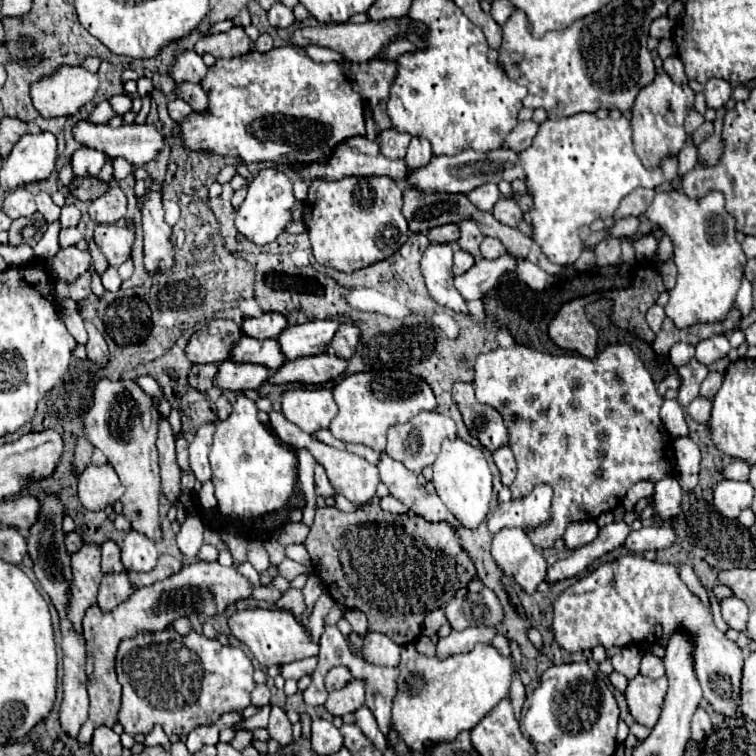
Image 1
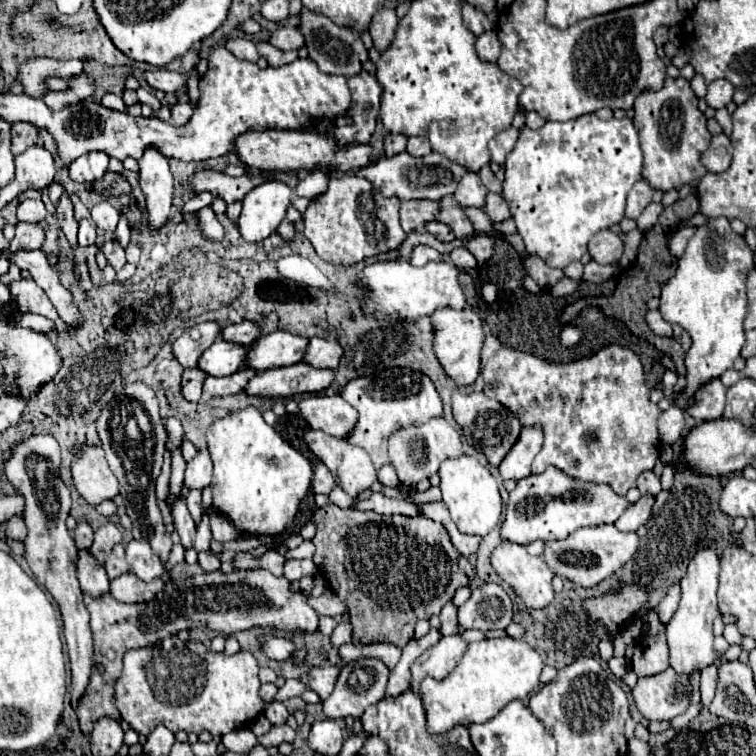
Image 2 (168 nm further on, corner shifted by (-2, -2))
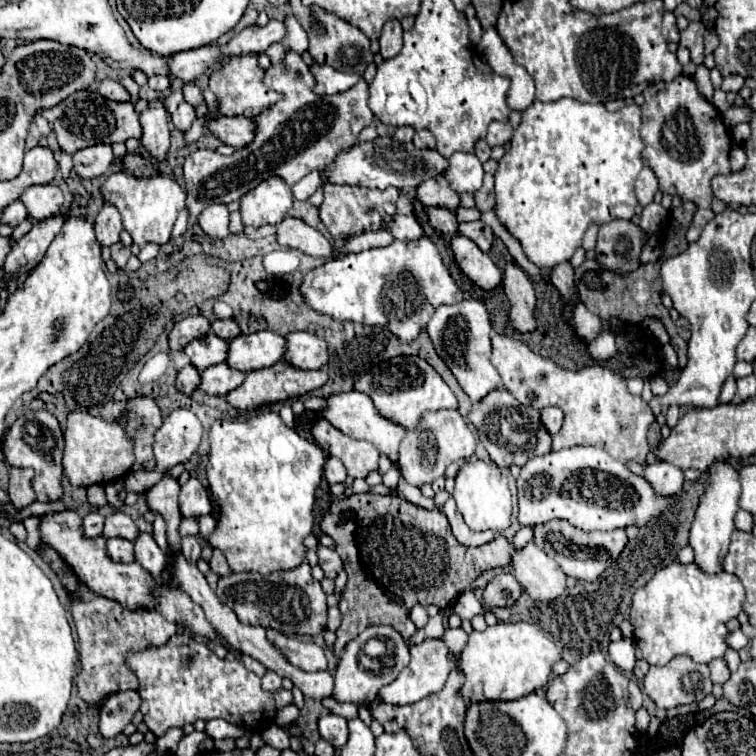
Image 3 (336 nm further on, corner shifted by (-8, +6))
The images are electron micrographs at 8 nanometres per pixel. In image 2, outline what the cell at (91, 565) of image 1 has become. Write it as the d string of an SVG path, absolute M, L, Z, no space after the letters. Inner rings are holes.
M106 523L94 533L94 543L88 553L92 553L94 559L98 559L98 563L102 565L105 563L108 553L111 553L114 543L120 543L120 539L122 539L120 529L112 523Z

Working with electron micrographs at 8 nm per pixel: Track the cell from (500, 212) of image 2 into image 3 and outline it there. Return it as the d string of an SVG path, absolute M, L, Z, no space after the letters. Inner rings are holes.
M486 173L482 187L474 193L474 201L476 201L478 211L492 211L494 209L496 197L494 197L492 189L494 189L494 177L490 173Z

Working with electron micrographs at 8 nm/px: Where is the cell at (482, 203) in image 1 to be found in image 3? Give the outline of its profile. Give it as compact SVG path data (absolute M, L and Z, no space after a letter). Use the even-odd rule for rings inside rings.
M452 153L448 157L448 169L444 171L446 181L456 193L474 193L482 185L484 169L476 155L472 153Z

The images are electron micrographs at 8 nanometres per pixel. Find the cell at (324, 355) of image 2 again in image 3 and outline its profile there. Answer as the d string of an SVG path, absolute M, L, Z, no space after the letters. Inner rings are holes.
M288 333L286 351L282 357L296 369L320 369L328 359L326 345L312 333Z

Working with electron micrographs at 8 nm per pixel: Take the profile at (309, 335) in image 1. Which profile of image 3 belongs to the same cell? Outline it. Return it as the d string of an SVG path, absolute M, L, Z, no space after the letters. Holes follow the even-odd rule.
M272 331L238 335L228 343L226 363L238 371L264 369L278 363L284 355L284 337Z

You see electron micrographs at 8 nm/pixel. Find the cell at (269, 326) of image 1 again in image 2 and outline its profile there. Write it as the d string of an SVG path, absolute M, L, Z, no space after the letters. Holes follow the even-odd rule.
M242 321L238 325L226 325L222 329L222 339L238 343L238 345L252 345L260 337L260 327L254 321Z

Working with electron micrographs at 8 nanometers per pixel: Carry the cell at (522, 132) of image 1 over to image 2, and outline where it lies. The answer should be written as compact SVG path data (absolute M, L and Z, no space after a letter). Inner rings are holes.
M510 127L510 129L498 133L498 137L494 137L494 139L490 141L490 145L488 145L488 147L490 147L492 161L496 161L498 165L502 165L502 163L506 161L508 153L516 147L518 137L520 137L520 129L514 129L514 127Z

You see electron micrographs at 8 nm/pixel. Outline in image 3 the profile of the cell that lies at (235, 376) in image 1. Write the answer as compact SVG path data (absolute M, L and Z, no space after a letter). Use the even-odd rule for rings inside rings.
M226 363L212 365L200 373L200 387L206 395L228 395L244 381L246 373L230 369Z

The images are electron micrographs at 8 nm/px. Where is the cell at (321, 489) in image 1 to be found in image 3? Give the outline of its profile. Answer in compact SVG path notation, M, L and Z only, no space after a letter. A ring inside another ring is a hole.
M330 457L330 459L326 461L324 475L326 475L326 479L328 479L330 485L334 485L334 483L342 483L342 481L346 479L346 467L344 467L344 463L342 463L340 459Z

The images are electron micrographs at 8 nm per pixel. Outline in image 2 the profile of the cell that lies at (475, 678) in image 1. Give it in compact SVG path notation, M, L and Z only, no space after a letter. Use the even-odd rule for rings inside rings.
M486 639L468 645L462 661L444 679L426 677L420 683L420 699L426 709L426 729L432 735L446 733L458 725L486 723L514 699L526 699L538 687L542 657L522 639Z

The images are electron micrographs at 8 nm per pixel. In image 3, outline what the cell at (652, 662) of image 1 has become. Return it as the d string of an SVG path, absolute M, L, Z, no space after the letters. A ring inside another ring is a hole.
M678 559L668 563L632 595L630 623L642 657L658 667L670 663L670 659L678 655L688 655L706 664L716 657L724 657L728 649L726 623L742 611L744 597L744 585L732 573L720 571L710 575L696 563L684 565Z

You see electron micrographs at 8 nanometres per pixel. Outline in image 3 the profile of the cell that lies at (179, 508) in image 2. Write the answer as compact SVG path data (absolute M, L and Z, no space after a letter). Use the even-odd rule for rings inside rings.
M184 537L182 539L182 555L190 561L190 563L196 563L200 559L200 541L198 537Z

